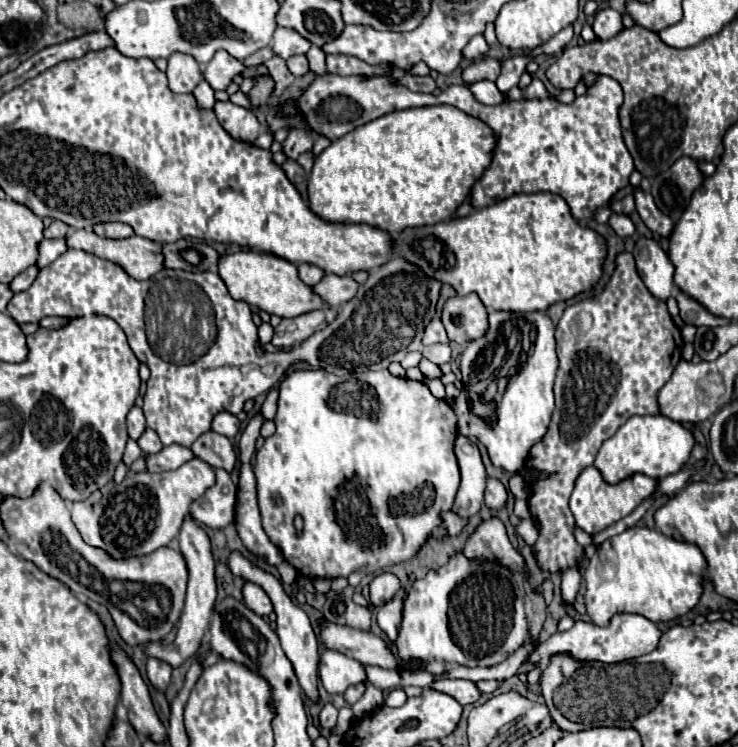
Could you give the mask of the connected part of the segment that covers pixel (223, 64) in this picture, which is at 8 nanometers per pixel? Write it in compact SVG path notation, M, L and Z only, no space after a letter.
M218 50L204 70L204 80L214 90L226 90L232 80L244 72L244 68L246 66L242 60L230 56L226 50Z

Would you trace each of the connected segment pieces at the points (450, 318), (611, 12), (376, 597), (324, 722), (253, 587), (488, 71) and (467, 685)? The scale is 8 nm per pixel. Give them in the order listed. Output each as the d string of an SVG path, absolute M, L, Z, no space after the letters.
M474 294L448 298L442 310L442 322L448 338L458 344L476 340L488 330L486 308Z
M602 8L596 12L594 16L594 34L600 40L610 40L612 36L616 36L624 26L622 26L622 14L616 12L614 8Z
M382 572L380 576L376 576L370 582L370 602L376 608L380 608L386 602L390 602L398 590L400 590L398 578L394 574L390 574L390 572Z
M324 704L322 712L320 712L320 728L332 730L336 726L336 716L338 716L338 710L332 704Z
M246 582L242 588L242 596L244 596L244 604L258 616L266 618L272 612L272 604L268 594L254 582Z
M480 58L476 62L472 62L464 72L462 72L462 78L468 82L468 84L474 84L474 82L480 82L480 80L496 80L500 74L500 62L496 58Z
M440 680L440 682L434 682L432 688L454 696L462 706L476 704L482 696L476 682L472 682L472 680Z

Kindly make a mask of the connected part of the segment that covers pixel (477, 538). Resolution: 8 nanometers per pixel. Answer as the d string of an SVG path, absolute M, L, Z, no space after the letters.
M496 516L482 520L478 524L478 528L466 540L464 554L466 554L466 558L486 556L488 560L498 560L500 564L506 564L508 568L516 564L516 568L520 572L526 570L522 556L510 544L510 540L506 536L506 528L504 528L502 520Z

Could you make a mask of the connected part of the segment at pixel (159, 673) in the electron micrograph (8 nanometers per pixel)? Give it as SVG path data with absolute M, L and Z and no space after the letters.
M148 660L146 672L148 672L148 680L150 680L158 690L166 690L166 686L168 686L168 682L170 682L170 674L172 674L172 666L170 666L168 662Z

